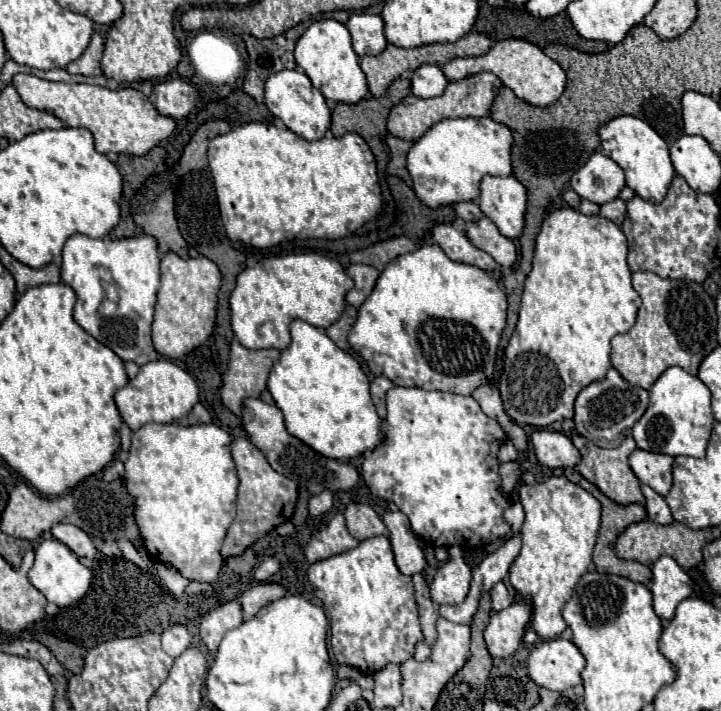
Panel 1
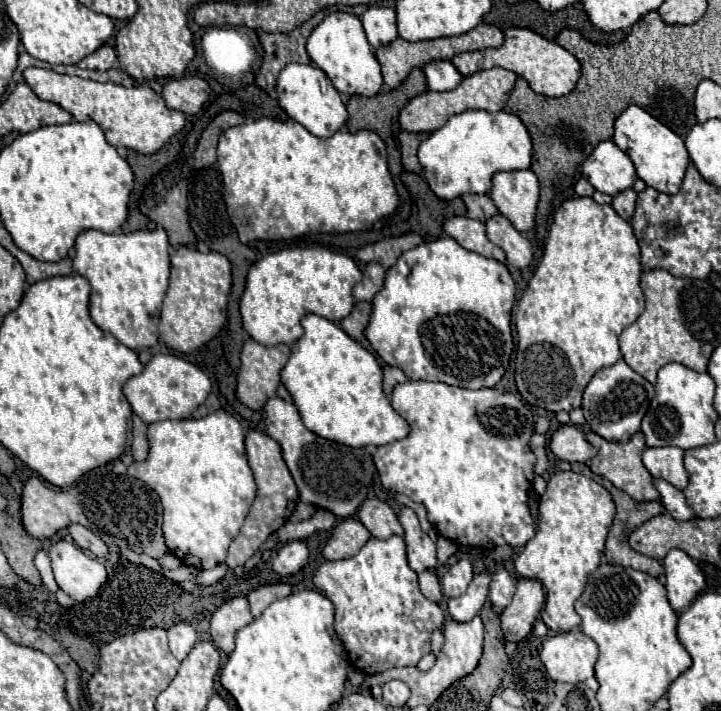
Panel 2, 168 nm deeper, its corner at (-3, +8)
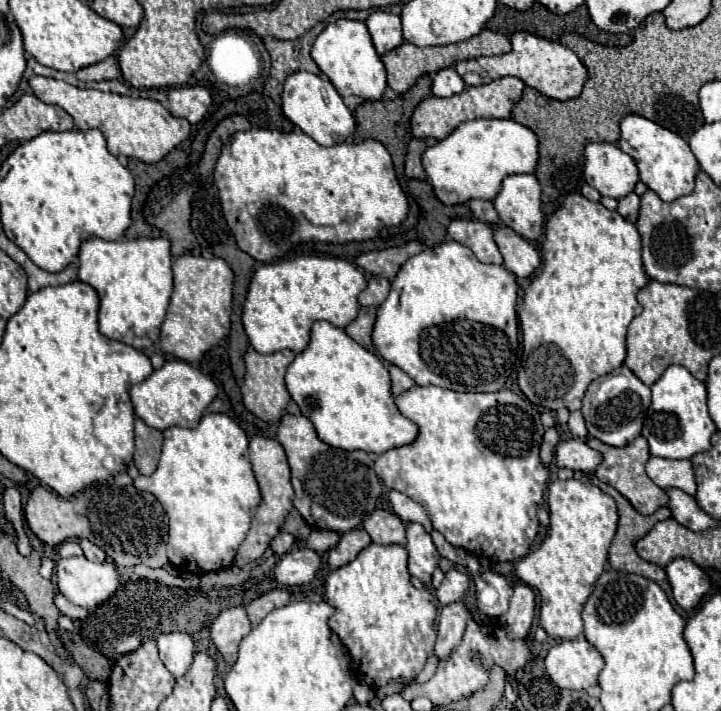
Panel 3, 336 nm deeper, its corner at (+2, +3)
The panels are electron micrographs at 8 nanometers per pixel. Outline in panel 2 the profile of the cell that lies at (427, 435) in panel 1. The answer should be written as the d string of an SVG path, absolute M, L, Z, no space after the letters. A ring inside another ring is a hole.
M409 380L405 384L397 384L391 396L391 406L409 422L411 432L407 438L397 440L393 444L387 446L379 446L373 460L381 478L381 484L389 490L401 492L405 496L409 496L415 502L421 502L427 508L427 516L429 522L437 528L437 532L455 542L455 544L463 544L463 546L525 546L527 540L531 540L531 536L535 534L535 520L531 516L529 504L527 504L527 492L533 488L533 478L535 478L535 454L529 448L529 440L535 434L535 414L529 408L529 404L525 404L517 394L513 392L505 392L505 390L497 390L497 388L481 388L481 390L467 390L467 388L457 388L457 386L449 386L443 382L415 382Z

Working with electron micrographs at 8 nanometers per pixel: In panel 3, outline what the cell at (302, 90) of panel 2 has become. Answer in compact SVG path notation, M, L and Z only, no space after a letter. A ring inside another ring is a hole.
M306 71L288 75L282 89L282 111L296 127L300 127L306 135L310 135L318 145L324 147L346 141L346 137L356 129L354 115L346 109L332 83L320 75Z

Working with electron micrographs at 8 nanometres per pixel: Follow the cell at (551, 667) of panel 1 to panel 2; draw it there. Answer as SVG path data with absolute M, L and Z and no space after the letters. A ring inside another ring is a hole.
M579 628L563 634L555 634L543 642L543 650L539 652L541 662L547 668L547 676L555 682L583 682L593 676L593 666L597 662L599 650L597 644L585 636Z

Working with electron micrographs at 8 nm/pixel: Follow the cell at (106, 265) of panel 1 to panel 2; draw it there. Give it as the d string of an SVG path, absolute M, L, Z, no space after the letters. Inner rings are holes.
M163 228L131 234L85 230L75 242L73 270L91 282L89 312L93 322L131 350L157 344L161 304L169 286L169 268L169 240Z

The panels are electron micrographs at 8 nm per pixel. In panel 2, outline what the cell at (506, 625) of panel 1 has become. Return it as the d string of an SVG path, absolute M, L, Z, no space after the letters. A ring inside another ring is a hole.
M521 578L517 582L517 592L513 596L513 602L501 612L501 628L505 640L521 642L531 632L533 622L537 620L543 608L543 602L545 594L541 582Z

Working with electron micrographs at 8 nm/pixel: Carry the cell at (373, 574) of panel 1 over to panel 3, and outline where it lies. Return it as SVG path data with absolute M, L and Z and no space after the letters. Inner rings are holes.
M370 543L348 565L330 571L324 583L324 597L336 609L330 617L330 629L344 641L352 657L352 669L362 683L380 687L394 677L416 677L426 657L434 651L436 643L436 603L430 591L420 591L410 583L406 569L408 553L402 545L376 545Z

